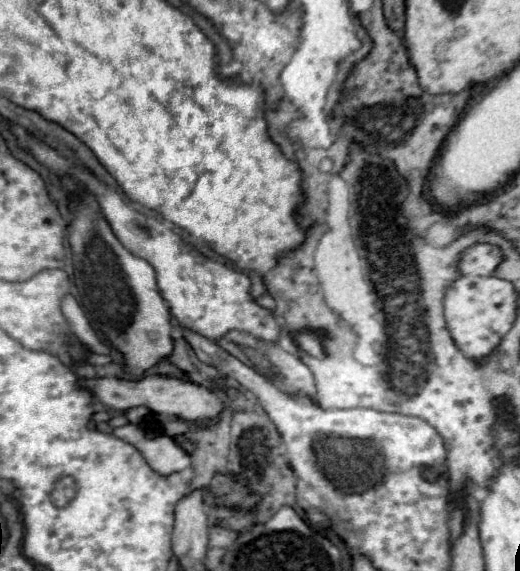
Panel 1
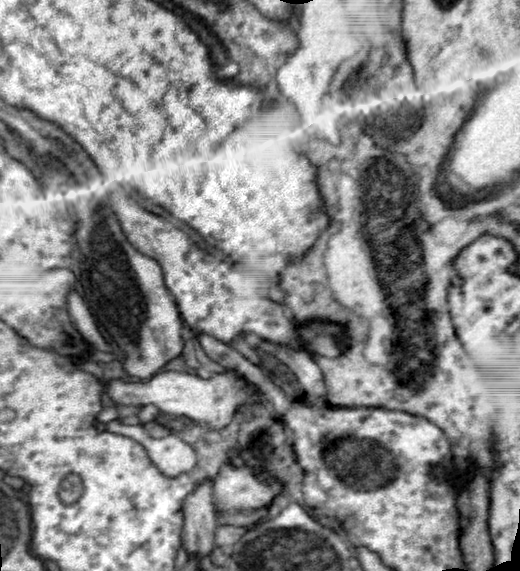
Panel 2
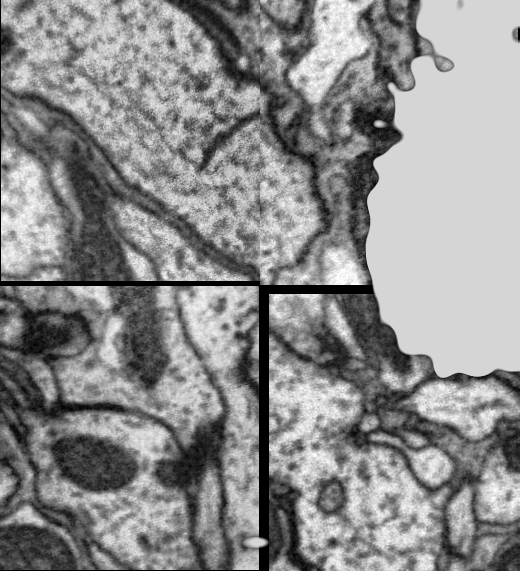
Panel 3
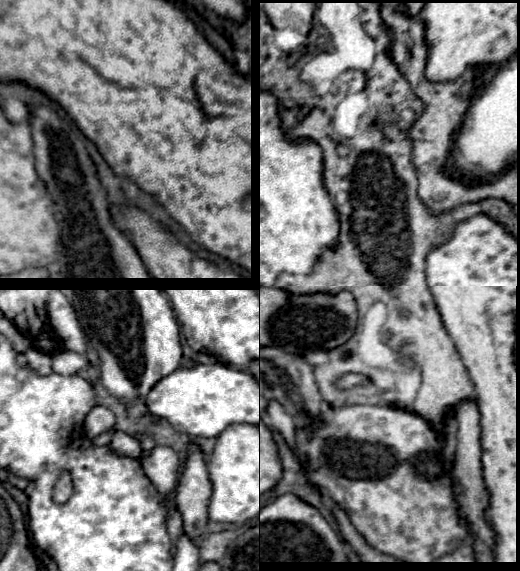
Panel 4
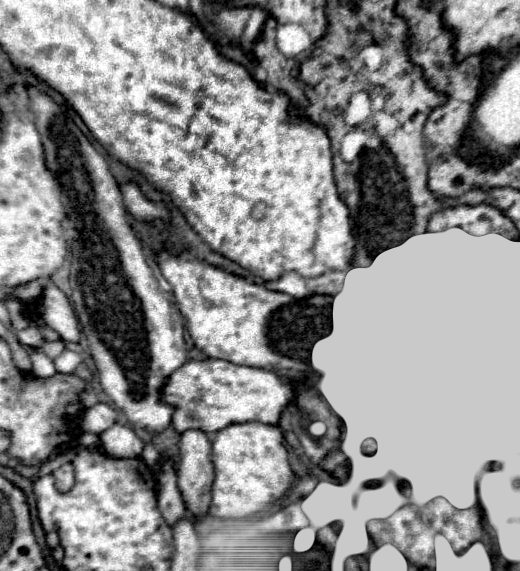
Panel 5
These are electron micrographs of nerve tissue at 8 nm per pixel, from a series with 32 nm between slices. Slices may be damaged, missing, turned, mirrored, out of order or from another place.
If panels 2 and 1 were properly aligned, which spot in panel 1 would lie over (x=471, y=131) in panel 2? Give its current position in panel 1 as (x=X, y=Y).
(x=464, y=133)

